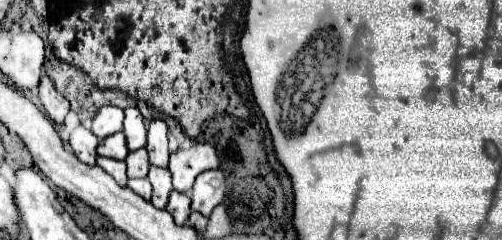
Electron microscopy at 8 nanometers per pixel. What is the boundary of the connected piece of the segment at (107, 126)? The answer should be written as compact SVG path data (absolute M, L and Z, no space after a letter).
M106 105L92 119L92 133L98 139L106 139L108 135L122 131L122 119L124 119L124 111L120 107Z

